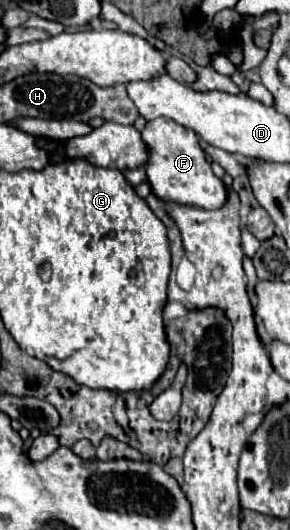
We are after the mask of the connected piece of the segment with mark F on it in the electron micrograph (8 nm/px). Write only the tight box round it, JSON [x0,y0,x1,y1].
[141,117,227,209]

